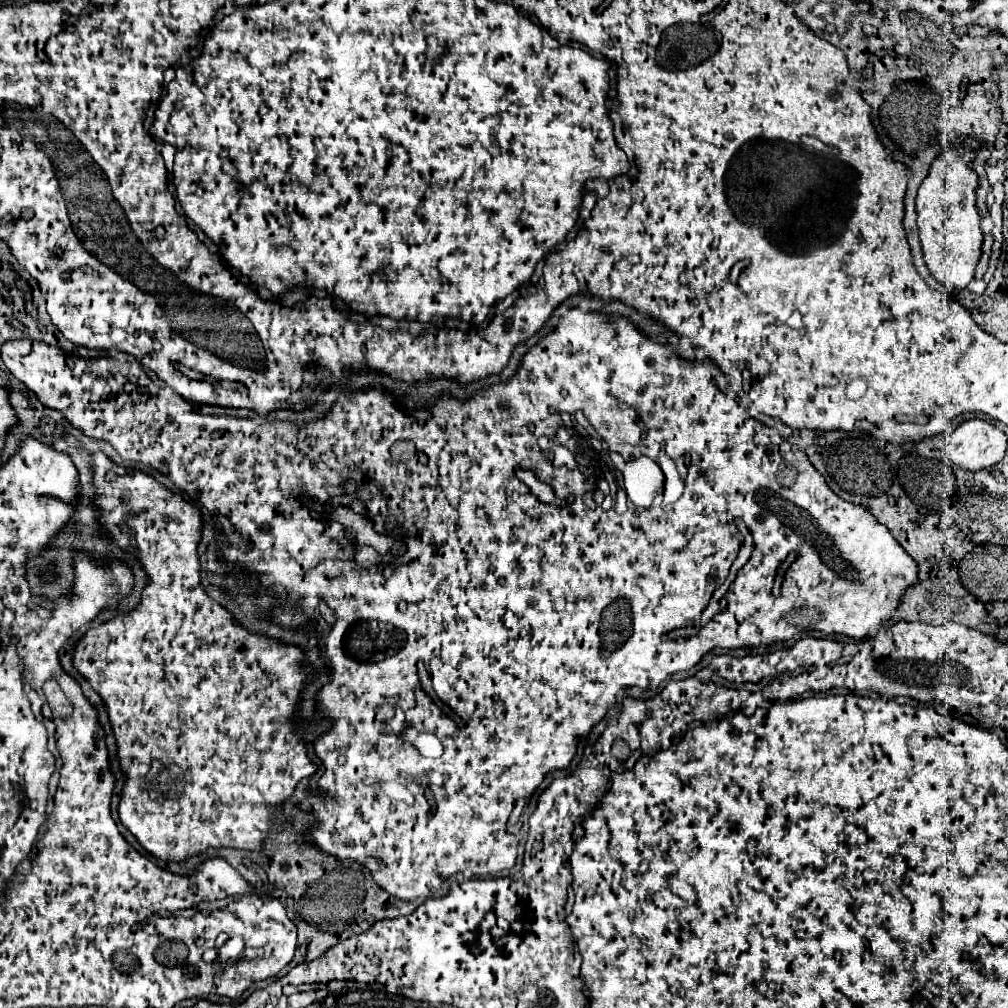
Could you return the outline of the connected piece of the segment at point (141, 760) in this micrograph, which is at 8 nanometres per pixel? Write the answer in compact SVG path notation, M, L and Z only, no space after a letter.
M97 452L93 456L93 468L95 468L95 480L93 480L95 486L103 486L105 489L102 495L93 497L93 505L102 513L99 517L100 531L113 533L109 536L113 538L117 546L131 546L127 550L137 554L139 562L149 574L149 586L145 588L141 596L141 604L127 616L117 616L115 620L107 624L91 628L81 638L81 642L75 646L75 652L73 652L73 666L91 682L93 690L105 700L109 722L117 738L117 754L121 760L121 768L127 774L127 782L123 786L123 798L119 804L119 820L123 822L123 826L127 826L127 830L139 840L139 844L147 852L163 860L179 862L179 860L185 860L187 856L203 852L207 846L213 846L213 848L229 846L229 848L245 848L245 850L257 848L259 850L261 840L267 836L269 818L273 816L275 808L293 794L295 784L301 778L311 776L317 770L315 764L307 758L307 750L303 742L293 734L293 728L289 722L289 718L293 716L295 704L299 702L299 692L303 684L311 680L313 670L303 664L303 652L297 646L289 646L289 644L281 644L277 640L269 640L263 636L247 634L247 630L241 628L225 608L221 608L217 602L205 596L201 588L201 580L199 580L199 560L197 560L197 544L201 538L201 516L197 508L183 502L179 496L171 494L165 486L161 486L151 476L113 464L103 452Z

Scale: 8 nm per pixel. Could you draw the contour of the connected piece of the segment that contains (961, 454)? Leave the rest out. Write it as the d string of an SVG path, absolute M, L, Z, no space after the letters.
M971 418L959 424L945 444L949 460L963 470L983 470L999 464L1007 450L1007 436L987 420Z

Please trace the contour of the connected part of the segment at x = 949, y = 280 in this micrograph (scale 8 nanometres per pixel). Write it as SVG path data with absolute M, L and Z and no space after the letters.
M957 148L947 150L941 154L929 171L929 176L923 180L917 192L917 228L919 228L919 238L923 246L923 260L931 274L945 286L953 288L967 288L967 284L973 280L973 272L981 254L981 244L983 244L983 232L981 232L981 218L975 208L975 190L977 190L977 174L969 168L969 162L973 162L975 152L973 150L963 150L959 152Z

